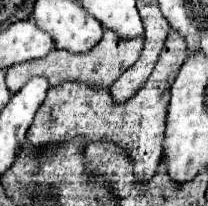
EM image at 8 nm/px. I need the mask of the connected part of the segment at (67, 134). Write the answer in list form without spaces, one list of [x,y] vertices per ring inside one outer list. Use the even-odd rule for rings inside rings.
[[[170,32],[164,50],[160,54],[160,60],[154,72],[150,74],[146,86],[138,90],[138,94],[130,98],[128,104],[114,104],[108,90],[106,92],[92,90],[80,82],[66,82],[58,88],[50,88],[44,104],[36,112],[34,124],[28,130],[26,136],[28,150],[32,150],[32,154],[40,154],[40,150],[46,146],[56,146],[76,138],[82,142],[82,148],[86,148],[90,142],[106,140],[116,144],[132,158],[136,182],[140,184],[150,182],[162,158],[164,122],[166,122],[166,108],[170,102],[168,88],[172,86],[172,80],[176,80],[176,72],[180,70],[180,64],[186,58],[188,58],[188,50],[184,38],[180,38],[180,34],[176,32]]]

